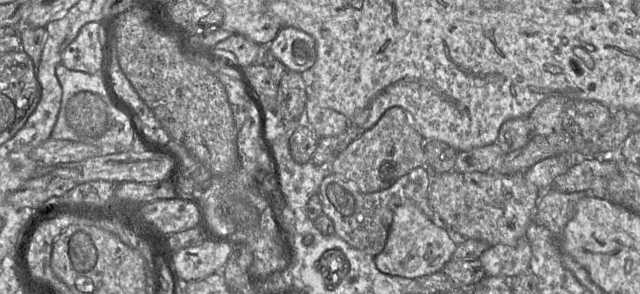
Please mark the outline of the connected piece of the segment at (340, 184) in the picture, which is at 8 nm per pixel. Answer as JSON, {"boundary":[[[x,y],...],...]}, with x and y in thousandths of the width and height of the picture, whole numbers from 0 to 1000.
{"boundary":[[[655,565],[625,602],[605,643],[566,656],[553,619],[513,582],[497,650],[503,721],[522,759],[523,796],[528,806],[552,844],[586,874],[602,837],[617,711],[634,687],[645,687],[678,762],[697,776],[670,694],[669,646],[673,592],[667,565]]]}

